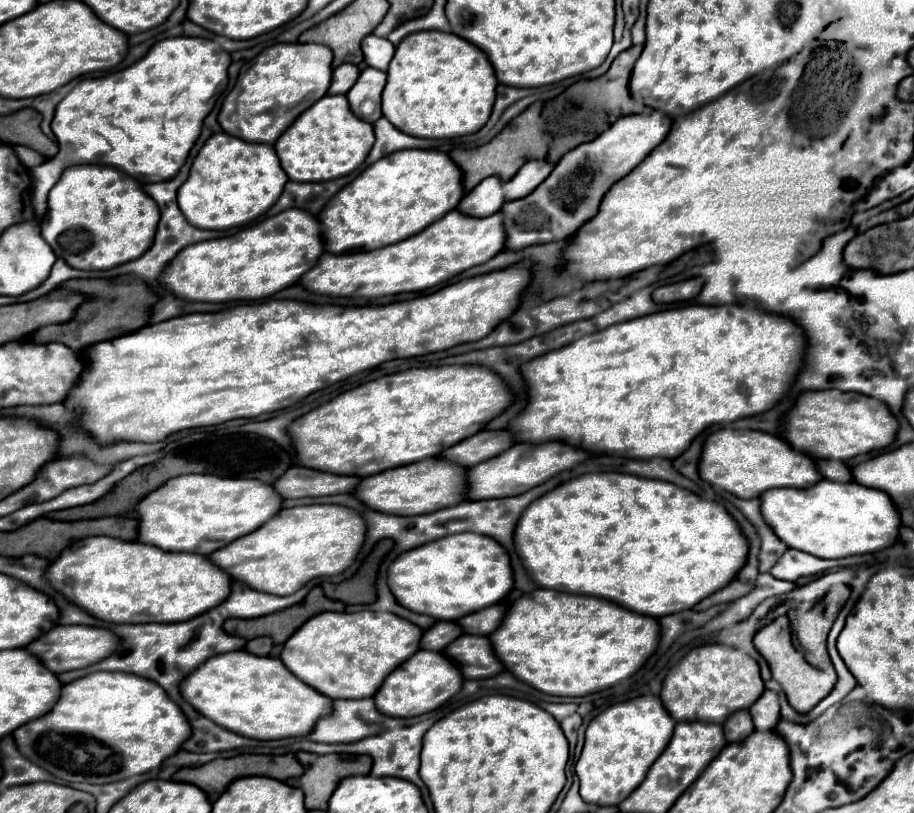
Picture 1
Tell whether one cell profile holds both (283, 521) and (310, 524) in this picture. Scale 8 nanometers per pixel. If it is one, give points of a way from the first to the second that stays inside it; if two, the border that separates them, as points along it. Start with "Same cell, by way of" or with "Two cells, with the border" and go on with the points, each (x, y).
Same cell, by way of (296, 531)

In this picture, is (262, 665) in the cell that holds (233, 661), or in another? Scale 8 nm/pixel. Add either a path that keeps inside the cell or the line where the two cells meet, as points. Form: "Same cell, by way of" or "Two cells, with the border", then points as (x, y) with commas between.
Same cell, by way of (248, 660)

